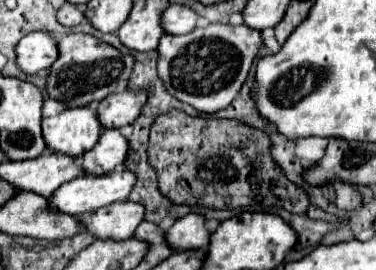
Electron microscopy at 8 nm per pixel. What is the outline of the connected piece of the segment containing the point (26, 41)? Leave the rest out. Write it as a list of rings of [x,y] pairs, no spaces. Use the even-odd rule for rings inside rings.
[[[34,30],[26,34],[16,46],[16,58],[20,70],[26,74],[34,74],[40,70],[48,70],[52,62],[56,62],[58,42],[54,34],[44,34],[44,30]]]

